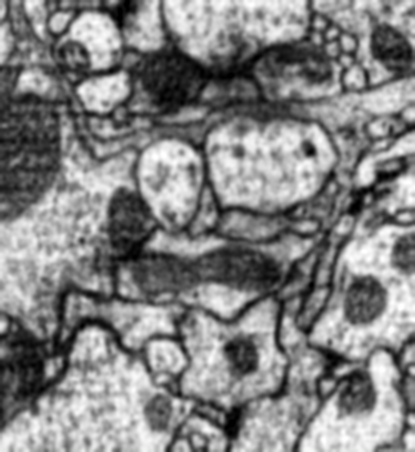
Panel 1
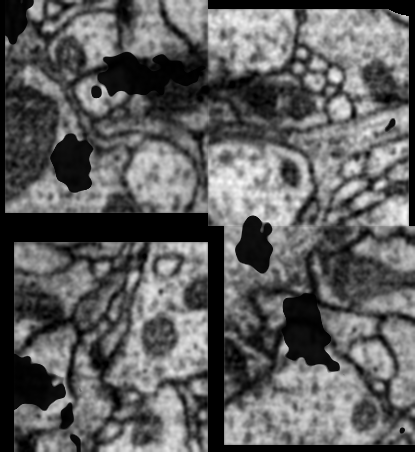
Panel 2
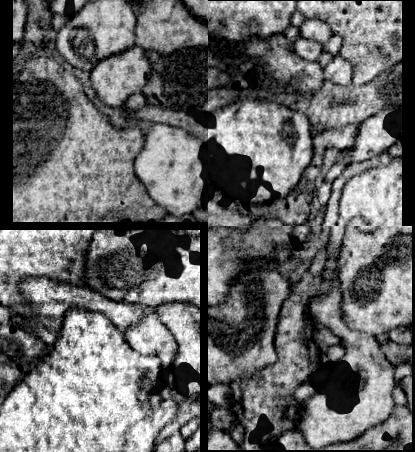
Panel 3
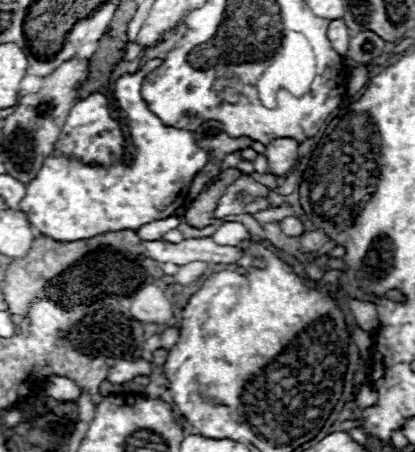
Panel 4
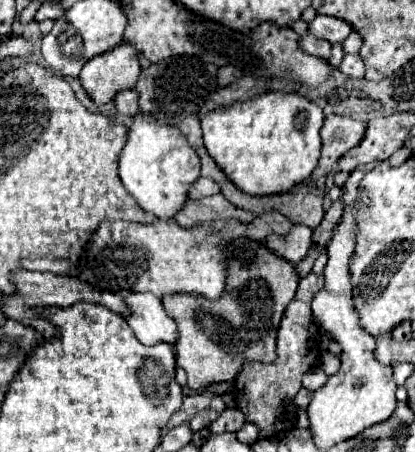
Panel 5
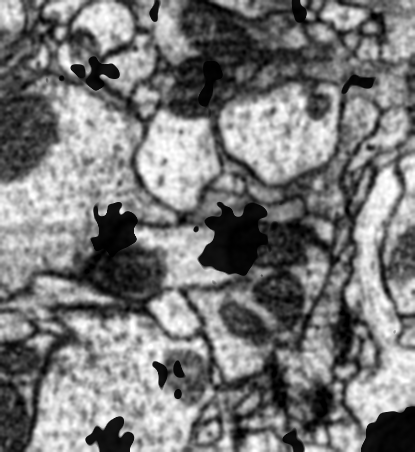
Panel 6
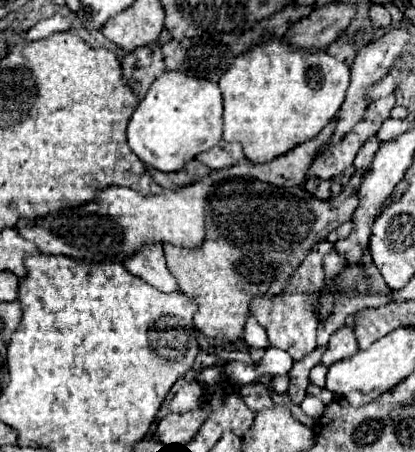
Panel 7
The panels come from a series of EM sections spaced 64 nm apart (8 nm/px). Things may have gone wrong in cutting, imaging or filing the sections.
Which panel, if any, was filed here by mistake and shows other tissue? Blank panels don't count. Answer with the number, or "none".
4

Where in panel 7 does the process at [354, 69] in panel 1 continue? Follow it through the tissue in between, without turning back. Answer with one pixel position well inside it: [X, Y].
[379, 15]

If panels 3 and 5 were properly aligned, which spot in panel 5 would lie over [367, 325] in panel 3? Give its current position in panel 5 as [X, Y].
[370, 328]

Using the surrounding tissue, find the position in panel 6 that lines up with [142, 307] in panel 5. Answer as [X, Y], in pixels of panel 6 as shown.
[172, 309]

